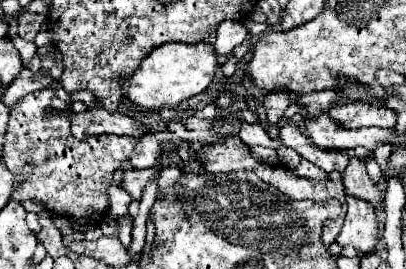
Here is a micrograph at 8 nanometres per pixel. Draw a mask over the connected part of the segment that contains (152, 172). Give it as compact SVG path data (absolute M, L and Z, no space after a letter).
M131 169L123 175L121 179L121 187L133 197L139 201L147 181L151 181L153 177L157 177L161 173L161 169Z

